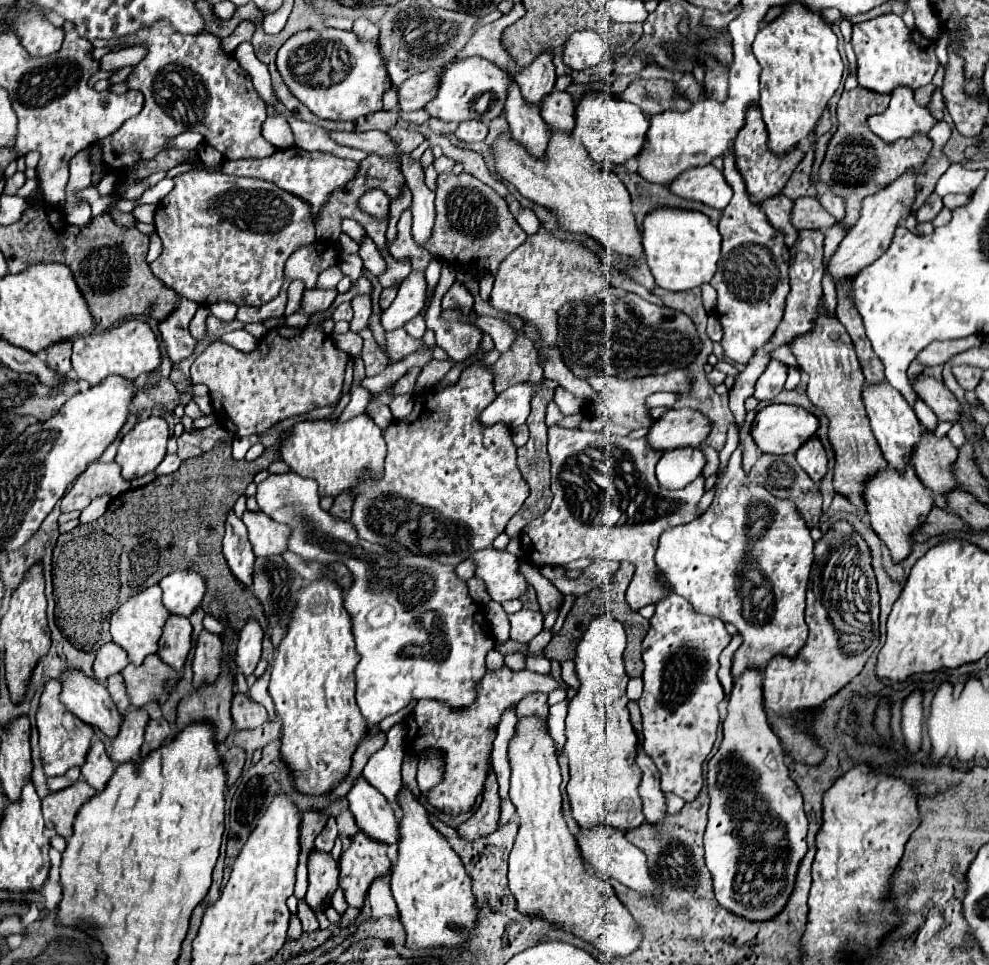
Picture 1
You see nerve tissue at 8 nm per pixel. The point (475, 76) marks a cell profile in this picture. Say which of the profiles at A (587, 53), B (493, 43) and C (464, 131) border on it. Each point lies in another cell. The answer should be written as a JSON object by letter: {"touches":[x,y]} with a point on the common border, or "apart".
{"A":"apart","B":{"touches":[488,61]},"C":{"touches":[474,119]}}

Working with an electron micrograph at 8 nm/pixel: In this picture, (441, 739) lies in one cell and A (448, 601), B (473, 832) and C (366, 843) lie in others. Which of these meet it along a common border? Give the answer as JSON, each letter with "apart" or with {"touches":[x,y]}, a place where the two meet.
{"A":{"touches":[460,708]},"B":{"touches":[485,782]},"C":"apart"}

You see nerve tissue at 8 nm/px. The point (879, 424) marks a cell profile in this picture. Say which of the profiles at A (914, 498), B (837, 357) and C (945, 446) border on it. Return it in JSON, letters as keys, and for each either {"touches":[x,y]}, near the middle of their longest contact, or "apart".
{"A":{"touches":[897,469]},"B":{"touches":[871,427]},"C":{"touches":[916,447]}}

